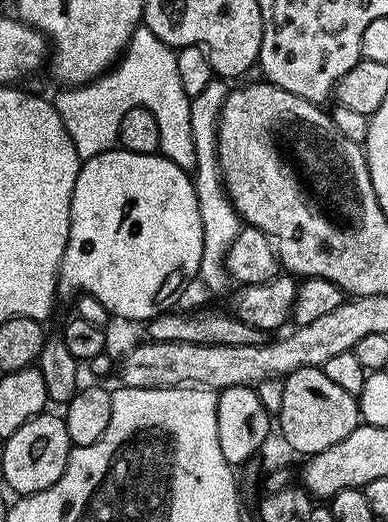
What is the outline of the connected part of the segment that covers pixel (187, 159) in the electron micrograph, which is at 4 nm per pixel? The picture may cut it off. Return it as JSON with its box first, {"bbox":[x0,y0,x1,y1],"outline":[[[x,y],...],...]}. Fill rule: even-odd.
{"bbox":[68,25,196,173],"outline":[[[145,25],[135,29],[121,59],[111,70],[88,83],[71,86],[69,91],[68,126],[72,145],[76,145],[76,153],[82,160],[111,150],[118,137],[123,113],[130,107],[146,107],[156,117],[156,125],[160,125],[161,154],[187,173],[193,172],[196,166],[196,141],[192,137],[191,96],[186,95],[180,86],[175,48],[160,41],[160,37],[156,37],[156,33],[149,31]]]}

